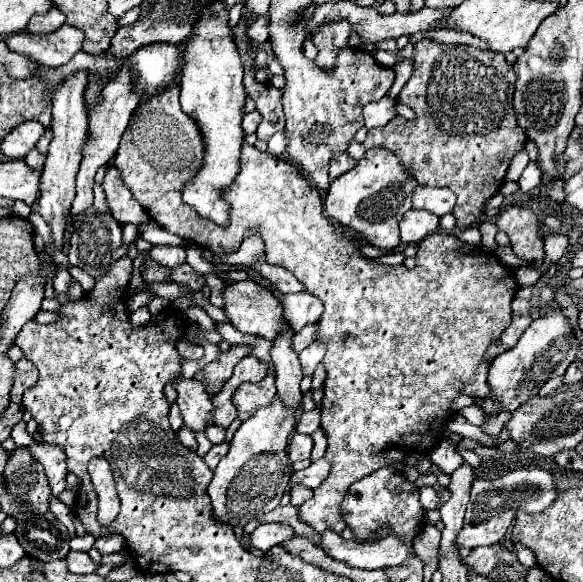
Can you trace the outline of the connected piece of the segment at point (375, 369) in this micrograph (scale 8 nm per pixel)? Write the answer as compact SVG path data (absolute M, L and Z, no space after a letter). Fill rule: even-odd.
M174 84L174 86L168 86L166 90L162 90L160 94L154 94L150 98L142 98L142 102L138 104L138 108L132 112L132 118L130 118L130 124L128 124L128 130L124 132L122 136L122 142L120 142L120 148L114 156L114 166L120 170L120 180L130 188L134 200L150 214L152 220L156 220L164 230L172 232L176 236L180 236L183 239L193 242L195 245L202 246L202 248L208 248L212 250L214 254L222 253L234 253L236 252L241 243L243 242L244 234L247 228L250 226L258 226L260 228L260 236L266 244L266 260L268 264L274 264L274 266L282 266L286 270L290 270L304 286L310 294L318 296L322 302L324 302L324 316L320 318L318 322L318 338L320 342L326 344L326 356L324 356L324 368L326 368L326 382L324 382L324 400L322 400L322 406L320 406L320 412L322 412L322 430L326 434L326 440L328 440L328 448L326 448L326 454L324 458L330 462L330 474L322 480L322 484L318 488L314 488L314 496L310 500L306 500L300 508L298 508L298 518L306 524L310 524L318 534L324 534L324 530L334 530L336 534L342 534L344 528L346 528L346 522L340 514L340 504L348 492L348 488L358 482L360 478L372 474L374 470L378 468L384 468L384 466L392 466L390 464L390 458L388 456L382 456L386 450L390 448L402 448L406 452L416 452L420 456L426 456L432 452L432 448L436 446L436 442L440 442L444 436L444 428L446 424L452 420L452 404L458 396L466 394L470 398L492 398L492 390L487 384L488 368L490 363L486 360L486 352L488 352L488 346L492 342L496 342L500 338L500 334L510 326L510 320L512 320L512 308L510 308L510 302L518 290L518 284L514 280L514 272L504 268L498 260L490 260L490 258L496 258L494 254L488 254L488 252L472 252L472 254L458 254L458 248L462 246L462 242L452 236L452 234L440 234L440 232L434 232L430 234L428 238L424 238L420 242L420 250L416 254L416 266L410 270L406 268L404 264L400 266L386 266L386 264L376 264L376 260L370 260L366 256L360 254L360 244L350 238L346 234L346 230L340 226L340 224L334 224L326 214L324 214L324 208L322 208L322 198L320 198L320 192L316 186L312 186L302 174L300 170L290 164L290 162L284 162L268 152L260 152L256 150L254 146L248 146L246 142L242 144L242 158L240 158L240 174L236 178L236 182L226 190L224 198L230 202L230 226L218 226L206 218L200 218L188 204L182 202L182 188L184 188L184 182L188 178L192 178L198 170L192 170L192 164L198 164L200 168L200 162L202 162L202 152L204 152L204 144L202 144L202 136L200 136L200 130L196 126L196 122L186 116L180 108L180 102L178 102L178 96L180 96L180 86Z

